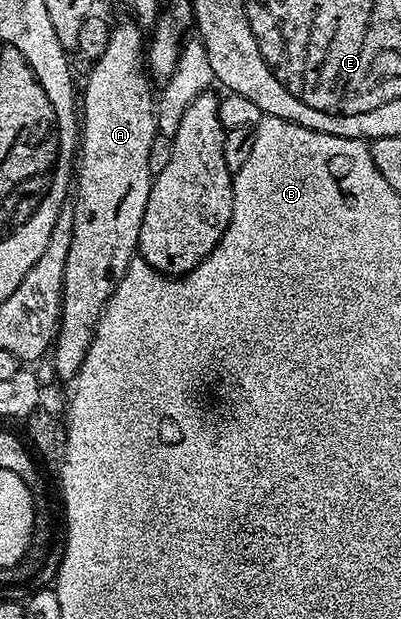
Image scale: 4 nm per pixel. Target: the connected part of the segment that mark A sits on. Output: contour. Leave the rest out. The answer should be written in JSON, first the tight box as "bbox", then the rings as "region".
{"bbox":[54,22,156,381],"region":[[[137,22],[122,23],[113,28],[108,41],[108,49],[104,49],[104,53],[99,59],[93,60],[90,76],[86,79],[86,93],[84,95],[84,113],[80,119],[80,160],[76,165],[76,191],[78,187],[78,195],[74,199],[75,203],[75,225],[72,229],[71,251],[68,253],[67,267],[64,269],[63,275],[63,314],[61,316],[61,324],[58,326],[56,348],[54,356],[57,361],[58,377],[62,381],[73,380],[74,374],[80,369],[80,365],[84,361],[84,357],[88,353],[90,343],[94,339],[94,333],[98,329],[98,318],[102,315],[102,310],[106,307],[106,302],[112,297],[112,293],[116,289],[116,285],[124,277],[124,273],[130,268],[130,263],[136,257],[138,251],[138,238],[140,237],[140,225],[144,221],[144,205],[148,205],[148,193],[152,176],[149,171],[148,153],[152,146],[153,137],[156,132],[155,124],[155,106],[156,97],[154,93],[150,93],[152,88],[151,78],[148,76],[148,68],[144,62],[144,35],[142,39],[143,28]]]}

